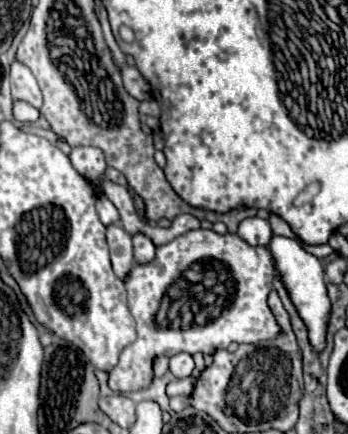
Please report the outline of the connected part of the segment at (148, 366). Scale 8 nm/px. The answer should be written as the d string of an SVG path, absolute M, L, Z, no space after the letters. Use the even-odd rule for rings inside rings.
M193 229L157 247L157 255L149 265L135 265L127 275L125 289L129 295L129 309L137 321L137 339L121 353L119 363L109 371L109 387L115 393L131 393L149 387L153 379L153 359L157 355L173 357L181 351L189 355L213 355L219 349L227 349L231 343L259 343L277 337L279 325L267 307L273 279L271 253L267 253L265 247L247 245L233 233L219 235L213 229ZM183 295L195 299L199 311L181 311Z

